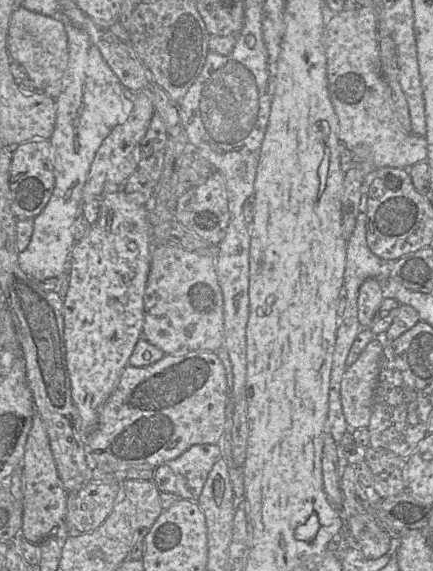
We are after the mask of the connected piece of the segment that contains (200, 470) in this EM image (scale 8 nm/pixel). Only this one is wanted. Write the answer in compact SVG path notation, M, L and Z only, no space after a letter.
M196 444L154 470L158 489L197 501L214 463L221 457L218 444Z

